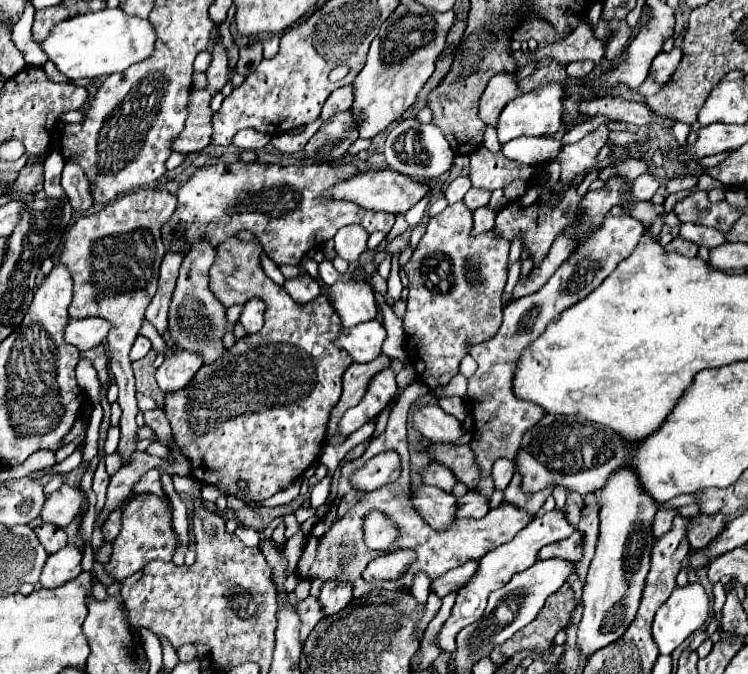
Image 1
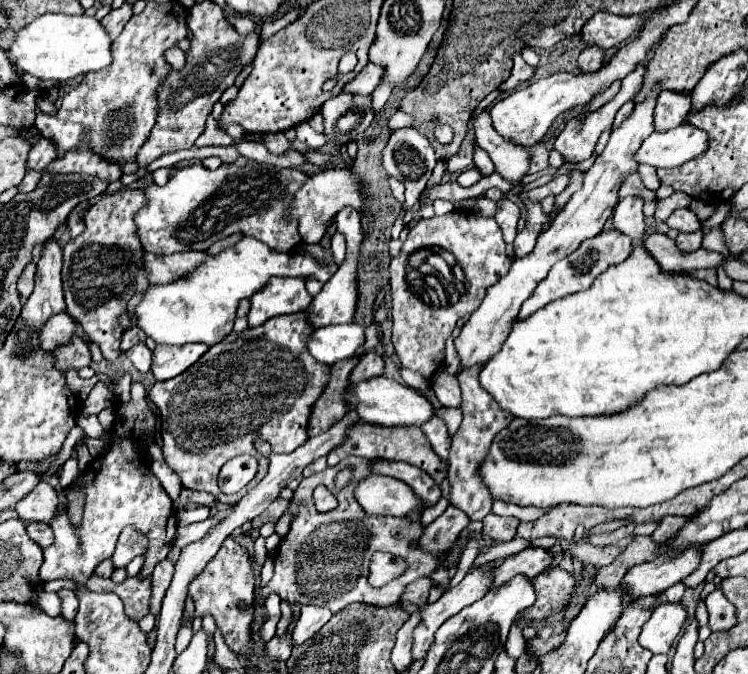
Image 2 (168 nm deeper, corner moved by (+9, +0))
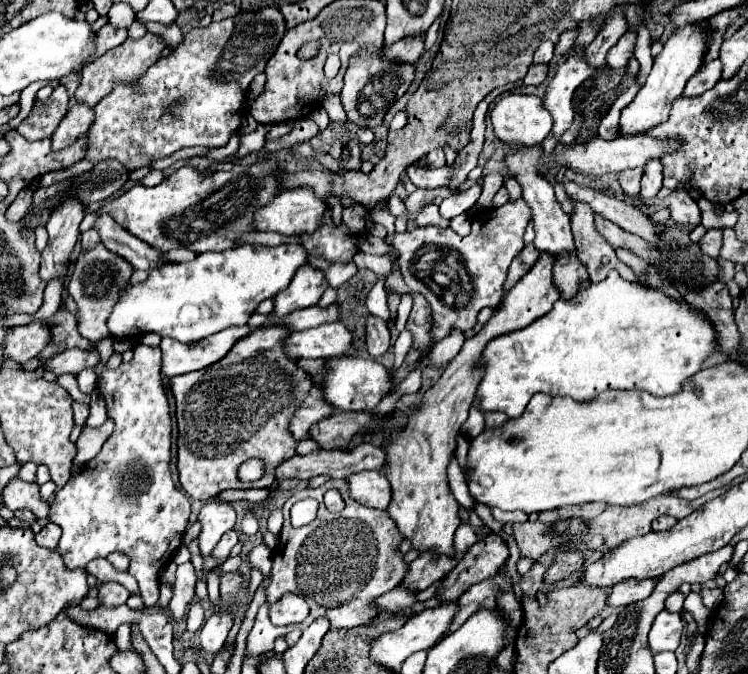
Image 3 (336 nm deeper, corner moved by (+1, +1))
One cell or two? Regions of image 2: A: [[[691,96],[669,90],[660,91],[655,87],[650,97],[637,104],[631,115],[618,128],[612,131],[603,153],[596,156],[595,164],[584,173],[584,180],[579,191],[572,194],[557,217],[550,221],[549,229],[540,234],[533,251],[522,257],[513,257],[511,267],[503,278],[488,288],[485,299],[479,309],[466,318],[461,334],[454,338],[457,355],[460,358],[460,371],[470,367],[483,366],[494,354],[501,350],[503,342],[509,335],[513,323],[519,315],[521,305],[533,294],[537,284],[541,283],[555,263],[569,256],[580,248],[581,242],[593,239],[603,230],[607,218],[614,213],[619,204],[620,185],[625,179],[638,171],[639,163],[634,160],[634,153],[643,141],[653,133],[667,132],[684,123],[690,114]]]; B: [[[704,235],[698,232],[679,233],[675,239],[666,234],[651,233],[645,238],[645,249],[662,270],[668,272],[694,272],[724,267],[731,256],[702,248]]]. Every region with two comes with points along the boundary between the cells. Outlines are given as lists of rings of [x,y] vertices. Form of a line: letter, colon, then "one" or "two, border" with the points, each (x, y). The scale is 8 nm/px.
A: two, border (660, 91), (655, 99), (655, 106), (652, 111), (654, 130)
B: two, border (674, 239), (674, 243), (682, 251), (692, 252), (698, 247), (701, 248)

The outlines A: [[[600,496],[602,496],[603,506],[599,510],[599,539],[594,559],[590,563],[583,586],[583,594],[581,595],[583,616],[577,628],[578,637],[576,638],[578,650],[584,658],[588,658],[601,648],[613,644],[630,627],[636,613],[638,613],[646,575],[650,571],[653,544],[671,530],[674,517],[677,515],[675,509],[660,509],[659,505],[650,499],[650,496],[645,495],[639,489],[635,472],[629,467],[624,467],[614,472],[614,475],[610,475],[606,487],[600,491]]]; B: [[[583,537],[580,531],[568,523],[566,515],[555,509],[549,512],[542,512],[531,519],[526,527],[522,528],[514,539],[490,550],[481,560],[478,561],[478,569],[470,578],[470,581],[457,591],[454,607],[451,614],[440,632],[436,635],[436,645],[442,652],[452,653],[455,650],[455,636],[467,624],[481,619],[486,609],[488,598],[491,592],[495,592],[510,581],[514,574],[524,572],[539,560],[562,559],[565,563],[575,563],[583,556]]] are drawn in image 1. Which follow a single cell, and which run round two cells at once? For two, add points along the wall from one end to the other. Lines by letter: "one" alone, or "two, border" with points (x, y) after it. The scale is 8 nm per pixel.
A: two, border (659, 508), (653, 515), (650, 525), (650, 532), (655, 542)
B: two, border (574, 530), (570, 535), (544, 545), (536, 554), (537, 560)

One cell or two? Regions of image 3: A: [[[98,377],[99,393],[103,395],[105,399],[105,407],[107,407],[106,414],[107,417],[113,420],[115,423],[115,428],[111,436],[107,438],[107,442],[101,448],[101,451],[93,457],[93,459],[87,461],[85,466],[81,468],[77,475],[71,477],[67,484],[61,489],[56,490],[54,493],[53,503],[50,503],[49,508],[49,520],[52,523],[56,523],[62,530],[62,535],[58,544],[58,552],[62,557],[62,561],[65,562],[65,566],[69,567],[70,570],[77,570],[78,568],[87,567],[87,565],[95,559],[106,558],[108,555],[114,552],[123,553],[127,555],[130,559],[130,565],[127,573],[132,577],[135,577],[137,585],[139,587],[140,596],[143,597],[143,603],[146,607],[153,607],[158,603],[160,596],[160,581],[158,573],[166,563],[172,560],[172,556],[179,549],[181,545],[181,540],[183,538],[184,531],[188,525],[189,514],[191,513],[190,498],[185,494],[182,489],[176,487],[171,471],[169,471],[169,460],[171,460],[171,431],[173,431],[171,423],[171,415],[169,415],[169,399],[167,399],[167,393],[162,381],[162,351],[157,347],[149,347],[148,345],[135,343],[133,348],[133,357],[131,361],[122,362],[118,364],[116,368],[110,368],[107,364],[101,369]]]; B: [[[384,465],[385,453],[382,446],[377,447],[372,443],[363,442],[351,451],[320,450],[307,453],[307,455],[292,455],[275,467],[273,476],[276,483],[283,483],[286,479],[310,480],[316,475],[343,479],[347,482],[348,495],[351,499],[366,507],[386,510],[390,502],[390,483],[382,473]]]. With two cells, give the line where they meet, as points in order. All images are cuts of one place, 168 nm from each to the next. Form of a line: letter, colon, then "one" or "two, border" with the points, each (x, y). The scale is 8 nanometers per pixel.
A: one
B: two, border (381, 472), (374, 469), (359, 470), (350, 474), (344, 480)

